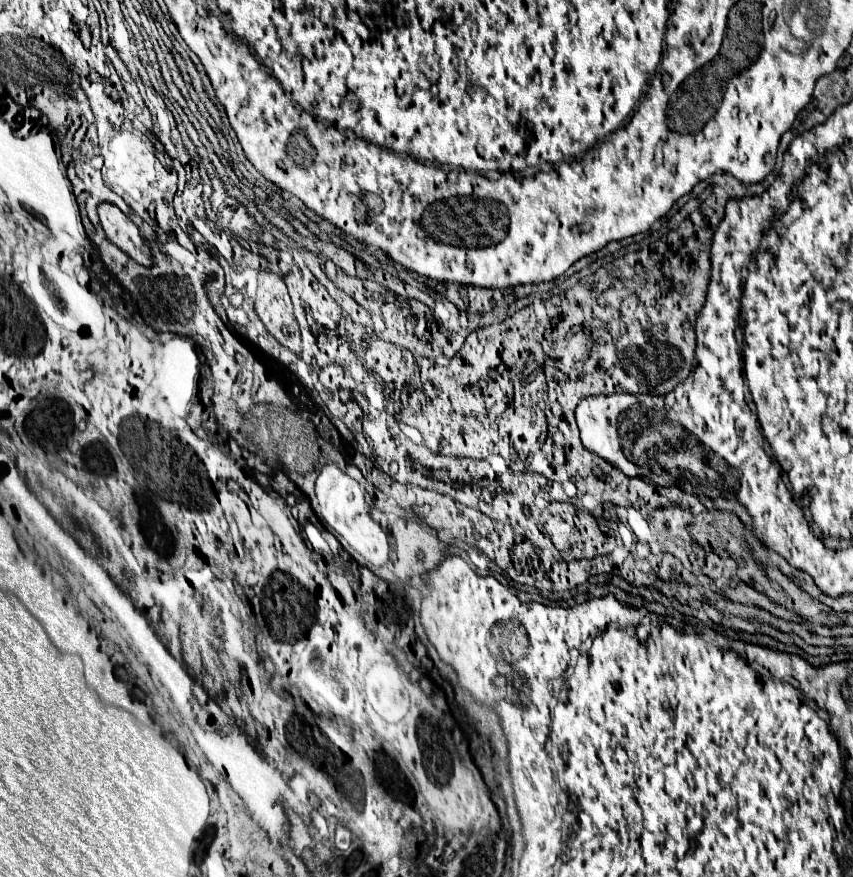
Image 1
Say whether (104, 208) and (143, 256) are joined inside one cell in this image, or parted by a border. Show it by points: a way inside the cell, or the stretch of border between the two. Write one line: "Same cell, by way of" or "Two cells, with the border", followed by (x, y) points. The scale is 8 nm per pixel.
Same cell, by way of (122, 231), (129, 247)

